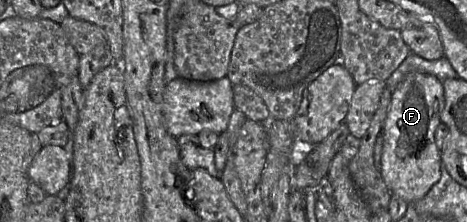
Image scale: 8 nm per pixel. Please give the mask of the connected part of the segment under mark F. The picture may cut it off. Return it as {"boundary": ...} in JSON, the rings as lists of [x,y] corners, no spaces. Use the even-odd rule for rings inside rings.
{"boundary":[[[408,74],[392,92],[381,134],[380,172],[390,193],[407,204],[423,199],[441,177],[441,153],[435,142],[435,131],[444,105],[442,81],[432,75]]]}

